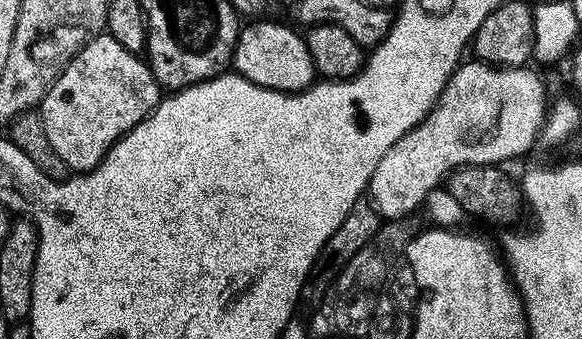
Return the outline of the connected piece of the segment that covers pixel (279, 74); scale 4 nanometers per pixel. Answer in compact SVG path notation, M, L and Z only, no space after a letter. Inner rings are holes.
M258 20L239 31L232 68L248 82L277 92L303 92L316 80L312 54L308 54L303 33L293 32L288 25L274 20Z

